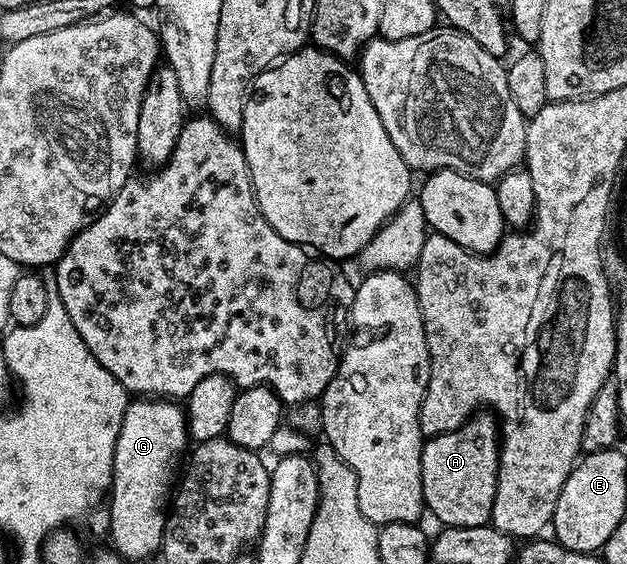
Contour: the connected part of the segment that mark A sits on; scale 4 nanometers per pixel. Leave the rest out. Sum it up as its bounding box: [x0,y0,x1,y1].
[421,413,500,527]

